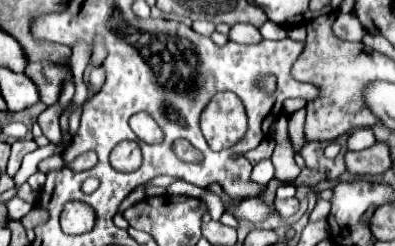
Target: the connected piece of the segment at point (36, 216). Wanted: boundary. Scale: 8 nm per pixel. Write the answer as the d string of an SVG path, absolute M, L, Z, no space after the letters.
M37 206L27 214L27 216L23 216L21 218L21 226L25 228L25 230L33 230L39 222L45 222L49 216L47 216L47 212L43 212L43 210L39 210Z

